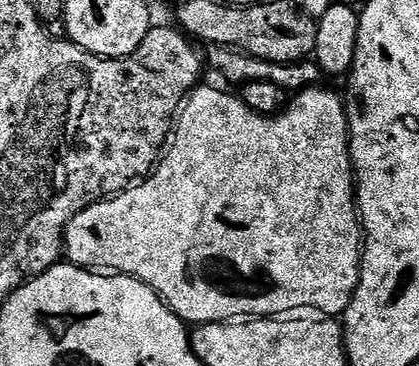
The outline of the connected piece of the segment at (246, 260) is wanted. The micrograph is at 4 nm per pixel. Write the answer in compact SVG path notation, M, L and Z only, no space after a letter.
M199 87L186 98L180 112L176 117L176 128L172 133L172 140L165 150L164 156L159 160L157 169L150 174L144 181L139 181L133 189L128 189L124 193L118 194L105 201L97 201L95 205L89 205L80 215L73 217L66 228L64 234L64 257L69 264L81 265L82 268L91 271L109 271L114 275L125 275L135 277L143 281L148 287L152 287L155 294L168 306L173 316L189 323L191 326L211 325L213 321L233 321L235 319L274 319L279 315L290 315L293 309L319 309L322 315L342 315L345 314L346 308L354 300L354 288L358 286L358 278L362 271L362 250L364 248L364 234L362 231L362 222L358 216L358 203L356 200L356 182L354 180L354 165L350 161L350 121L346 117L346 105L330 89L323 87L311 87L301 90L298 97L289 102L286 108L280 113L274 114L273 117L266 117L262 113L257 113L249 109L241 99L241 96L230 93L221 93L218 89L205 89Z

